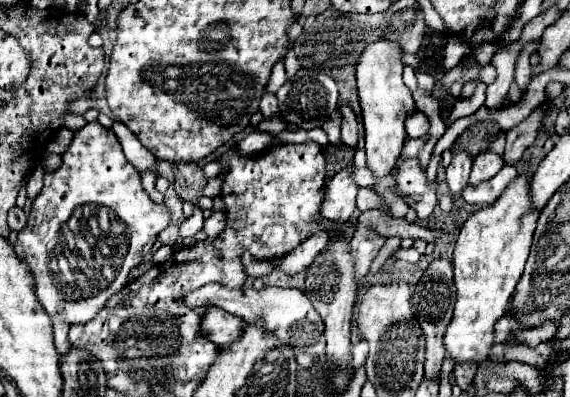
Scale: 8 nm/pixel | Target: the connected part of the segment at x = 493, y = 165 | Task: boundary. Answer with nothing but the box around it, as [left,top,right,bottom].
[470,150,504,184]

